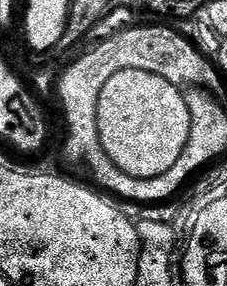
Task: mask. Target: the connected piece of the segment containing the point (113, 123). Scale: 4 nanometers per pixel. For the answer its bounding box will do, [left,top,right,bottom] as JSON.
[99,71,190,178]

